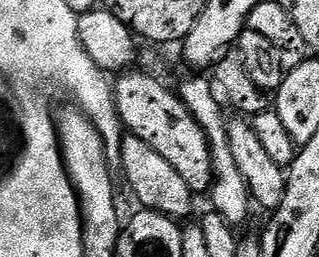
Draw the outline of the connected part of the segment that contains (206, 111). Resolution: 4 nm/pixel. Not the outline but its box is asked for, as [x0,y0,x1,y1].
[177,74,253,226]

